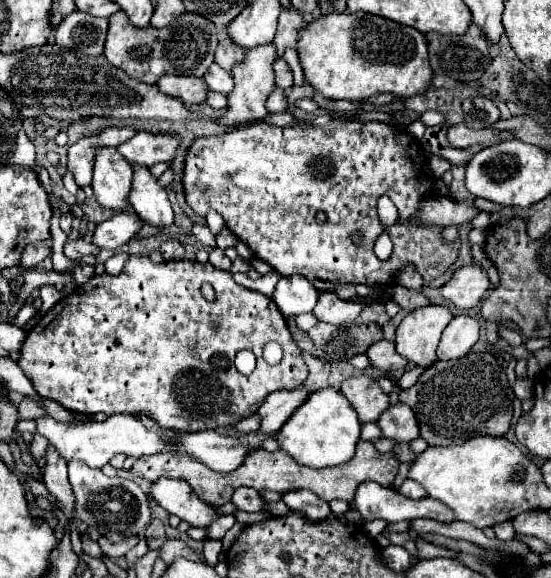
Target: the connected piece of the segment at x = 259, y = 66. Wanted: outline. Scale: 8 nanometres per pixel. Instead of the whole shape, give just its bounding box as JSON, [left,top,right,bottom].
[211,43,275,129]

